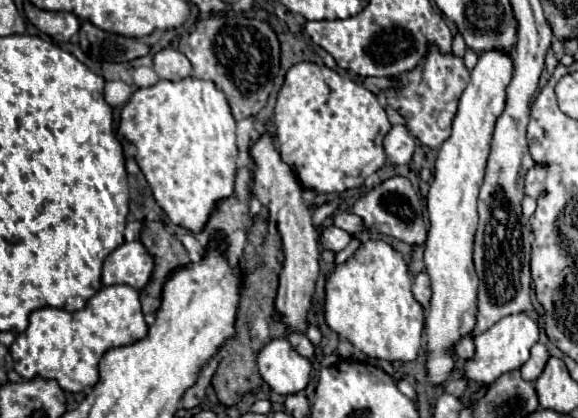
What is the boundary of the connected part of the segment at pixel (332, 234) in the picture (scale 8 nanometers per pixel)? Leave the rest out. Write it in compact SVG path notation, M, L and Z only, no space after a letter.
M335 225L325 227L323 233L321 233L321 245L323 245L323 249L331 249L333 253L339 253L341 249L345 249L349 241L351 241L351 235L347 231L335 227Z

